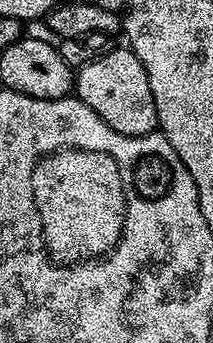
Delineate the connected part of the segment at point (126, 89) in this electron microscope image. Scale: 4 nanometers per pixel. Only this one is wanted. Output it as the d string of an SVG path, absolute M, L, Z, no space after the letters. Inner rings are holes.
M112 48L97 60L78 67L75 74L74 93L111 128L122 134L141 136L156 129L159 117L153 104L153 88L149 88L149 76L143 62L130 48Z

